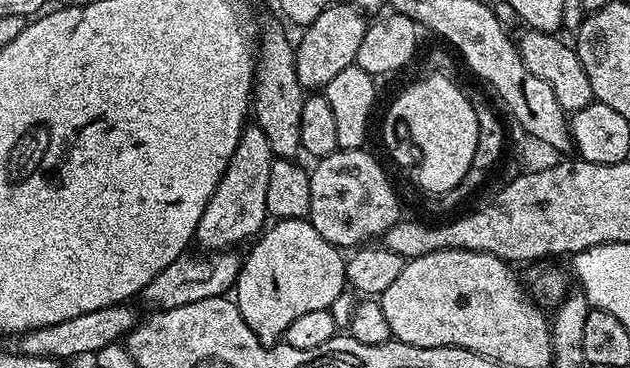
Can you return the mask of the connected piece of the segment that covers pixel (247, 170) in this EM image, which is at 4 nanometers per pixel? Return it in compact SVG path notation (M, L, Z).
M255 123L245 124L244 134L238 139L238 147L218 183L214 195L210 195L210 203L206 203L206 207L202 211L202 219L198 219L194 241L197 246L200 244L204 248L201 250L228 251L233 247L240 247L236 245L242 244L243 241L251 242L265 228L266 222L269 220L266 207L266 187L270 183L270 167L273 160L270 142L266 139L266 135L262 135L262 131Z

